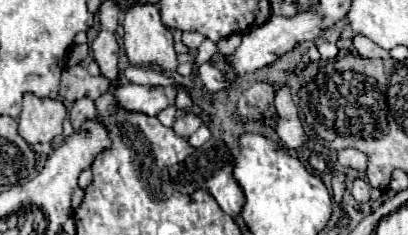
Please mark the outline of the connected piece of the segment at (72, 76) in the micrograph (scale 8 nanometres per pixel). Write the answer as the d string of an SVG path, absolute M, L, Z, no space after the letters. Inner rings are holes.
M68 66L62 72L60 96L68 102L74 102L84 96L90 100L98 100L100 96L104 96L112 88L114 88L114 82L90 76L84 66Z

